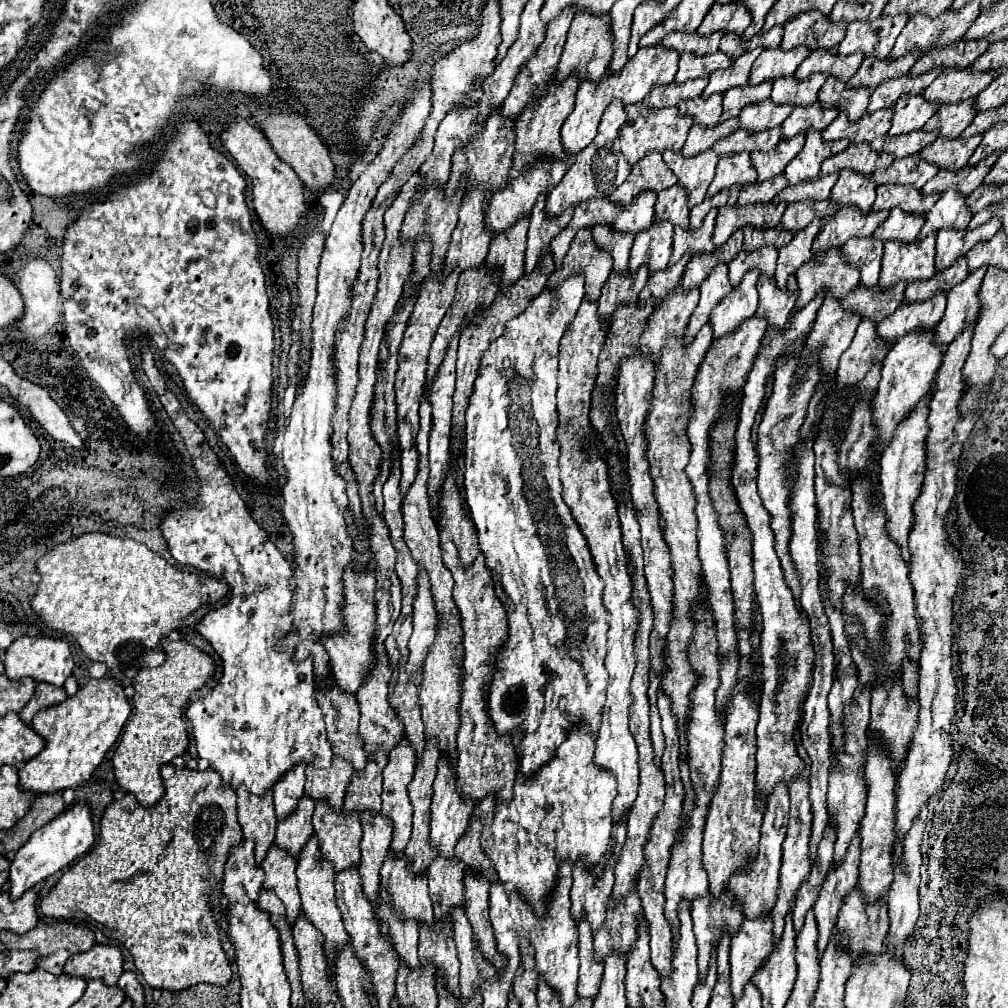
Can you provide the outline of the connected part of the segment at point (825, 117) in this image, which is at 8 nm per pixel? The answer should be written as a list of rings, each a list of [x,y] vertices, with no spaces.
[[[814,102],[810,106],[796,106],[788,120],[782,124],[784,138],[792,138],[792,134],[798,134],[800,130],[808,130],[810,126],[814,130],[824,130],[834,118],[838,108],[822,108],[820,102]]]

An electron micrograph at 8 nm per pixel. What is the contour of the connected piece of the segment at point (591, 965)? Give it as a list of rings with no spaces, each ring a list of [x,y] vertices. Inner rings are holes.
[[[586,916],[580,918],[578,924],[580,930],[580,978],[578,978],[578,996],[580,998],[596,998],[596,990],[600,986],[602,978],[602,964],[594,958],[594,946],[592,946],[592,928]]]

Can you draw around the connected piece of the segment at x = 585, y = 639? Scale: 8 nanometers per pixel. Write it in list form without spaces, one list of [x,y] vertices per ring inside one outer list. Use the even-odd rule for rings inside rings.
[[[576,272],[570,278],[566,278],[562,284],[558,284],[554,290],[544,288],[536,298],[528,302],[528,308],[506,322],[504,334],[488,346],[488,350],[480,358],[478,366],[478,378],[474,380],[472,396],[468,400],[466,408],[466,446],[464,446],[464,460],[466,460],[466,470],[464,470],[464,488],[466,488],[466,500],[472,510],[472,520],[476,524],[478,532],[478,548],[482,556],[486,558],[486,568],[492,574],[494,580],[494,590],[496,596],[500,598],[506,616],[508,616],[508,640],[502,646],[496,662],[496,674],[494,682],[490,688],[490,716],[496,724],[498,734],[512,734],[512,742],[516,746],[516,754],[522,766],[528,766],[528,774],[536,772],[552,754],[556,752],[556,746],[566,738],[566,730],[572,724],[584,722],[590,726],[592,732],[600,728],[600,710],[604,704],[604,690],[606,690],[606,668],[604,668],[604,656],[606,656],[606,632],[608,632],[608,610],[604,610],[602,604],[602,590],[604,584],[600,582],[600,576],[596,570],[592,570],[592,556],[588,554],[588,546],[584,542],[584,534],[580,534],[580,528],[576,522],[572,522],[572,514],[568,506],[562,500],[562,486],[558,478],[558,456],[560,456],[560,446],[556,442],[556,428],[558,428],[558,410],[556,410],[556,376],[558,376],[558,344],[568,328],[568,322],[576,316],[576,310],[584,298],[584,274]]]

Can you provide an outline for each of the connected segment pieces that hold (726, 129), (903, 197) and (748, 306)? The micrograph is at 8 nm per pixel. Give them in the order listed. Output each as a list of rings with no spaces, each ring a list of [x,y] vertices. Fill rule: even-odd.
[[[730,118],[730,120],[724,120],[712,128],[706,128],[706,126],[698,126],[694,124],[688,132],[688,138],[684,142],[684,148],[682,148],[682,154],[684,156],[692,156],[692,154],[700,154],[708,148],[712,148],[712,144],[718,140],[718,138],[724,138],[726,134],[732,134],[734,130],[740,128],[740,120],[738,118]]]
[[[882,184],[876,190],[876,202],[872,210],[890,210],[892,206],[900,206],[908,212],[920,212],[926,214],[936,200],[940,198],[938,192],[924,196],[916,186],[904,186],[904,184]]]
[[[752,268],[744,274],[740,286],[732,288],[730,294],[726,294],[712,310],[710,322],[714,328],[714,338],[728,334],[730,330],[736,330],[744,318],[750,318],[758,308],[758,292],[756,292],[756,278],[760,270]]]

